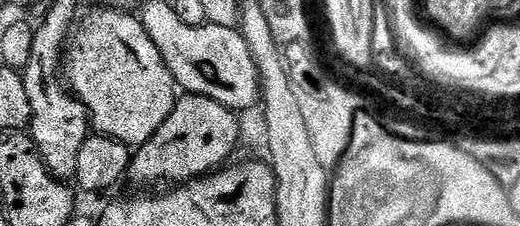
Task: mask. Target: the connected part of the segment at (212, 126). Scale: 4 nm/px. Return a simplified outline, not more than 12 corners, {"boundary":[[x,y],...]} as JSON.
{"boundary":[[187,94],[130,181],[192,182],[237,150],[236,111]]}

